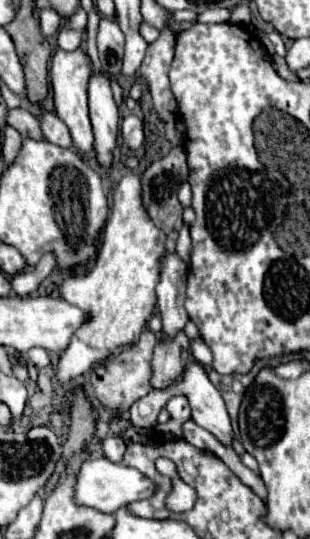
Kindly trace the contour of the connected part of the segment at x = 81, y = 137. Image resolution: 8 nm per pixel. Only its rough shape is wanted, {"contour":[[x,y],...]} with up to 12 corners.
{"contour":[[58,50],[50,80],[54,108],[72,144],[92,152],[86,86],[90,58]]}

